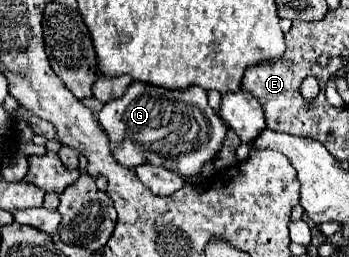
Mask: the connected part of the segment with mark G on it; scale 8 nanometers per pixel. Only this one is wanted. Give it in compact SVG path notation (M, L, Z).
M132 81L122 97L102 107L98 121L110 137L112 155L120 165L134 169L142 163L152 163L172 169L184 179L200 175L200 169L220 151L226 135L224 121L208 105L206 91L200 87L170 91Z

